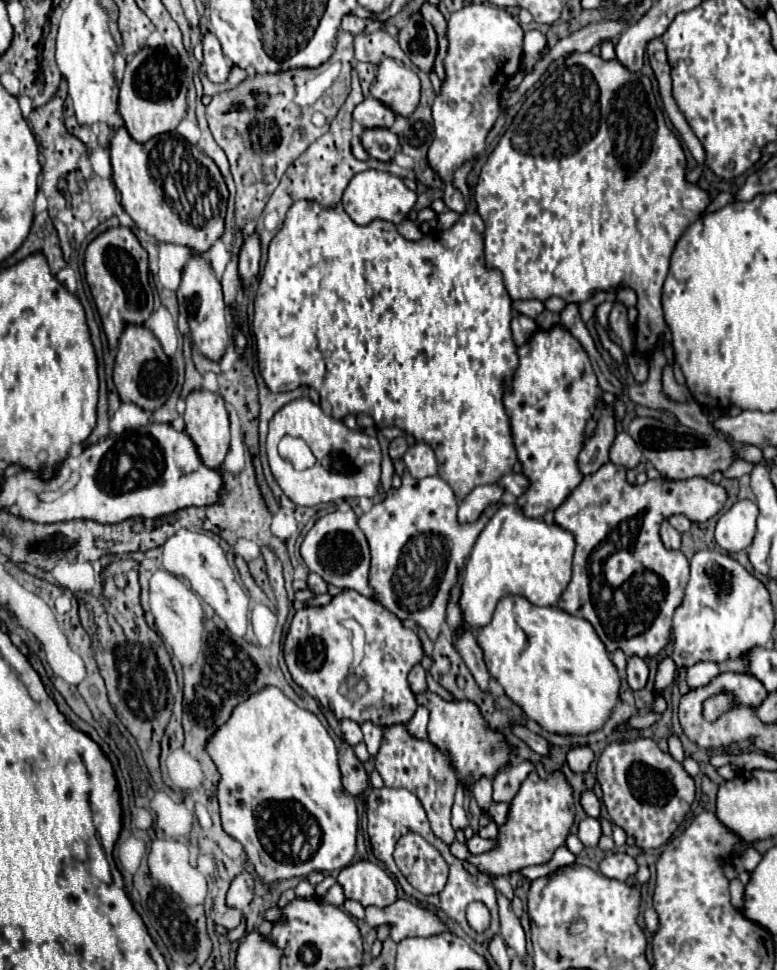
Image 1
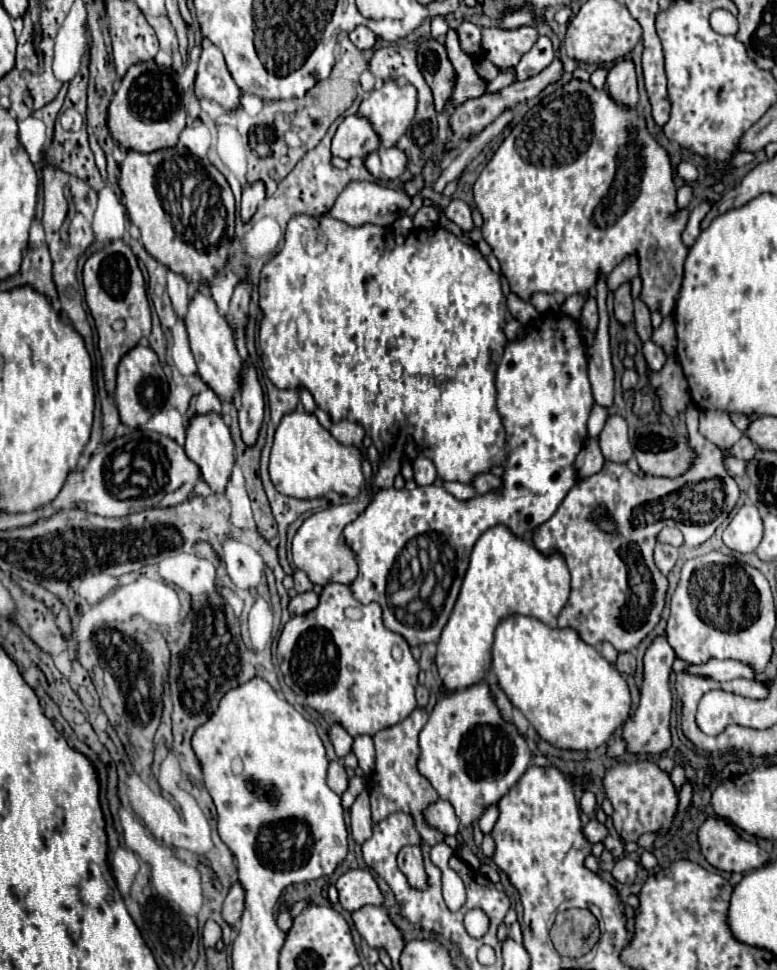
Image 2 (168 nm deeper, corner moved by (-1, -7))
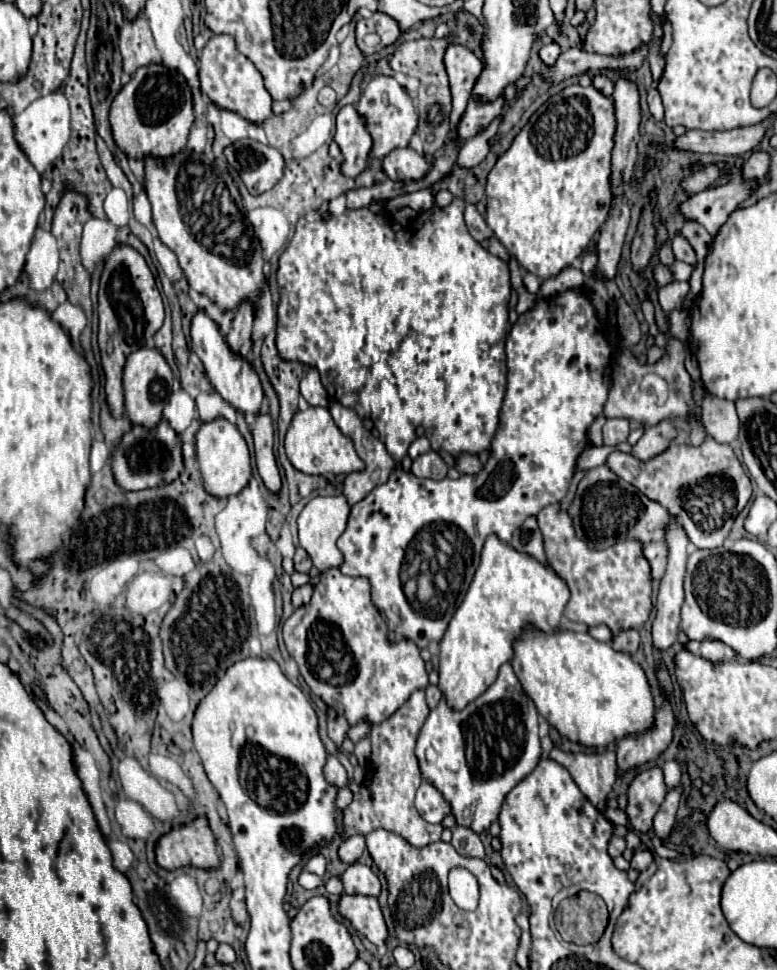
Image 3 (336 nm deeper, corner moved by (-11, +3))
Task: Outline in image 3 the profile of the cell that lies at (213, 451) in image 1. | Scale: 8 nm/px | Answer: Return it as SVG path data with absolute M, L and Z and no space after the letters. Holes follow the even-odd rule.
M215 418L211 422L201 424L197 432L197 460L199 460L203 484L207 492L213 496L239 494L251 478L249 450L247 450L245 438L237 430L237 426L227 422L225 418Z

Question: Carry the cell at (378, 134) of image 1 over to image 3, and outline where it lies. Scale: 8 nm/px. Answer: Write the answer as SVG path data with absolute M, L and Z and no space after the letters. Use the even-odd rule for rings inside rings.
M395 148L383 158L383 172L391 180L417 180L423 178L429 170L427 160L417 154L413 148Z

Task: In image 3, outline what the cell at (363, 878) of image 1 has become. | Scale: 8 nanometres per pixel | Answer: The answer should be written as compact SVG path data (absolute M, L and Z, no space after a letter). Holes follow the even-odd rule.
M351 864L343 876L343 888L347 894L363 894L363 896L379 896L381 894L381 882L377 874L365 866L365 864Z

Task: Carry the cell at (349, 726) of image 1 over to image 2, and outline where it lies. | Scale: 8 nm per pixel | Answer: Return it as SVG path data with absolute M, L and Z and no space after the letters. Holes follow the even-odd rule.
M333 724L331 730L329 730L329 740L333 744L333 750L339 758L343 758L345 754L351 752L351 744L353 744L353 738L345 732L345 728L341 728L339 724Z

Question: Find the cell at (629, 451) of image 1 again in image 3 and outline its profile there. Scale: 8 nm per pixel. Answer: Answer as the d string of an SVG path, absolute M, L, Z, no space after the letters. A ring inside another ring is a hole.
M611 418L603 426L603 444L605 446L617 446L629 438L629 420L627 418Z

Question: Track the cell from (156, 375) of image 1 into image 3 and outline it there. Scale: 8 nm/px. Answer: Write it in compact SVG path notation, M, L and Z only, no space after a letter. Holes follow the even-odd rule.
M143 346L127 358L123 371L124 405L127 416L131 418L133 424L141 424L149 428L157 426L157 422L161 420L161 412L169 400L173 380L175 380L173 370L169 368L167 360L157 348Z

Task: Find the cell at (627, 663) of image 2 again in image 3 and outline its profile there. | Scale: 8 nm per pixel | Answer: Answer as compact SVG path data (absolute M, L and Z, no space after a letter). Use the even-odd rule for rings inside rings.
M625 630L615 634L613 638L613 648L617 652L625 652L625 654L635 654L639 650L639 632L637 630Z

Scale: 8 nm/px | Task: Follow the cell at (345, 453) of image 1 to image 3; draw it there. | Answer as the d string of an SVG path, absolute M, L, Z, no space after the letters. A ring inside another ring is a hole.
M309 406L299 410L291 420L291 426L285 436L285 452L295 470L311 476L325 474L351 474L355 470L363 470L363 460L355 454L355 446L351 446L351 438L347 438L333 422L327 408Z

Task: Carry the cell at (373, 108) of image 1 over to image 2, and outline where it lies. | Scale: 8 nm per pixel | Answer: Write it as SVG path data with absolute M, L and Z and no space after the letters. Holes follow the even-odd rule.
M347 116L339 126L331 142L331 154L343 160L365 158L379 148L379 136L373 132L369 120L359 116Z

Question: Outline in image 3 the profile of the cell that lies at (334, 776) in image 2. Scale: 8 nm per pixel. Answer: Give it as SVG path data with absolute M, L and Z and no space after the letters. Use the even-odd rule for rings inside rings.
M329 756L327 764L325 764L325 778L329 784L335 784L337 788L347 786L347 770L343 768L343 764L339 762L337 756Z

